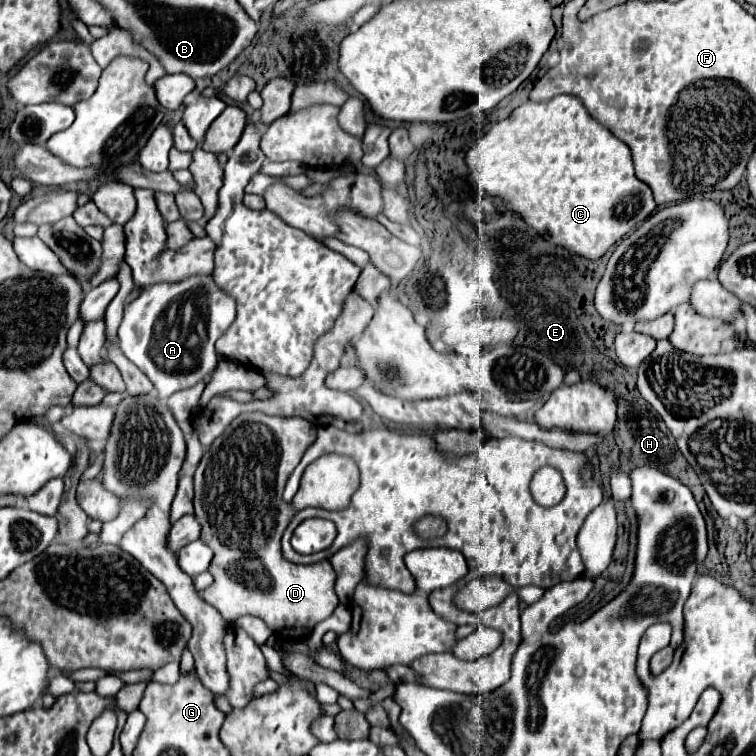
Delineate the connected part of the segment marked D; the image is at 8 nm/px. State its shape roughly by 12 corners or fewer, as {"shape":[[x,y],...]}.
{"shape":[[243,413],[195,471],[229,623],[307,639],[339,605],[329,561],[281,555],[283,487],[315,437]]}

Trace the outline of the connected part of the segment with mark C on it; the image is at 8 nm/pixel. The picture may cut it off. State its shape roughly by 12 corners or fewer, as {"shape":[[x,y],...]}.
{"shape":[[575,95],[469,149],[485,193],[599,259],[657,209]]}

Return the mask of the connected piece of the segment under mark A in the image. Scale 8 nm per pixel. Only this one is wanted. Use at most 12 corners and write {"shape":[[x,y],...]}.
{"shape":[[211,275],[145,289],[119,343],[161,399],[219,363],[235,299]]}

